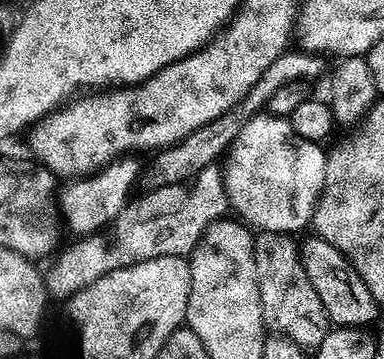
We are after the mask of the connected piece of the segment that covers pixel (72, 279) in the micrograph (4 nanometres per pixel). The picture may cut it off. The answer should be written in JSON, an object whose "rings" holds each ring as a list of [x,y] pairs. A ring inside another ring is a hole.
{"rings":[[[217,163],[208,165],[200,170],[196,179],[185,188],[182,182],[162,182],[159,188],[146,192],[138,201],[127,203],[126,208],[118,216],[112,225],[114,237],[110,244],[106,244],[105,235],[91,234],[79,239],[78,243],[66,249],[60,256],[53,257],[54,265],[45,269],[44,279],[46,291],[51,297],[63,296],[69,298],[75,296],[80,290],[84,290],[96,278],[104,278],[112,270],[120,270],[124,266],[132,266],[136,262],[148,262],[148,258],[160,258],[161,256],[184,256],[189,257],[194,247],[202,241],[202,236],[218,220],[223,219],[228,212],[228,201],[226,199],[226,181],[224,172]]]}

